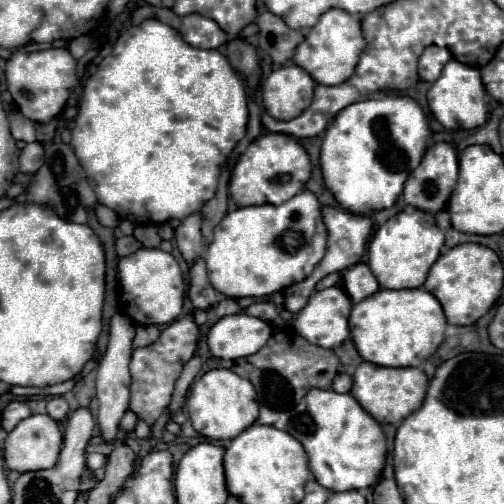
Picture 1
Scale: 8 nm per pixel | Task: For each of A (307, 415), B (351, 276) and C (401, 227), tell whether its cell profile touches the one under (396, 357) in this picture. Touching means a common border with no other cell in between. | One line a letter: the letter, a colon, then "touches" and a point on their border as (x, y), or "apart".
A: apart
B: touches (366, 297)
C: touches (401, 289)

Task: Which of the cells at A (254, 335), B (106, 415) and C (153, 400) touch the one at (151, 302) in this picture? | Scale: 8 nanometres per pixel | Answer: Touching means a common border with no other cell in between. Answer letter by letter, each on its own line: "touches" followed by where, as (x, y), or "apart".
A: apart
B: touches (128, 317)
C: touches (174, 320)

